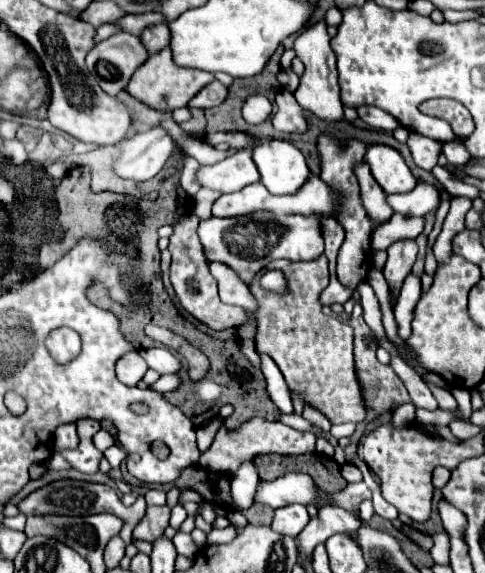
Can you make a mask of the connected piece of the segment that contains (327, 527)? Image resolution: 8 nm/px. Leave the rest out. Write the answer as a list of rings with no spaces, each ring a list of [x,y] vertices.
[[[320,508],[318,518],[312,518],[308,526],[298,534],[298,548],[300,554],[312,554],[312,550],[318,544],[324,544],[330,536],[346,530],[358,530],[360,528],[360,516],[342,510],[342,508]]]

